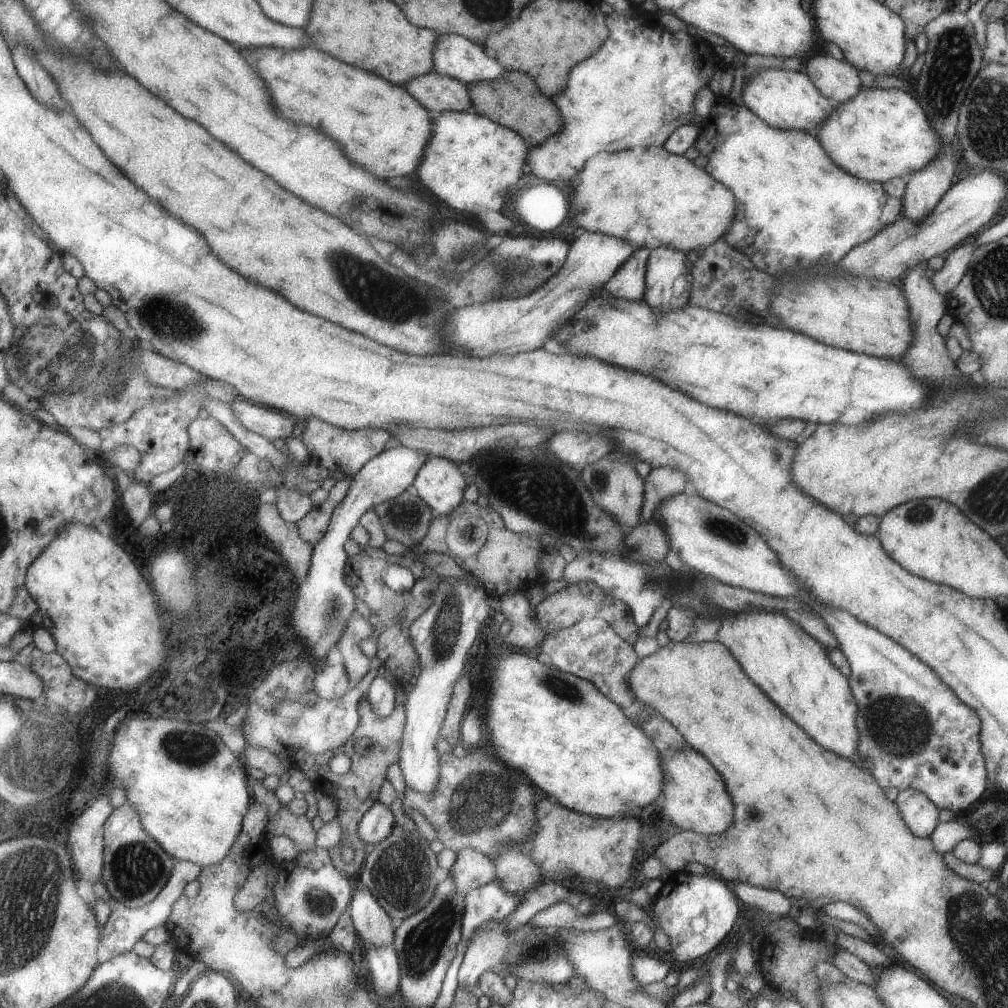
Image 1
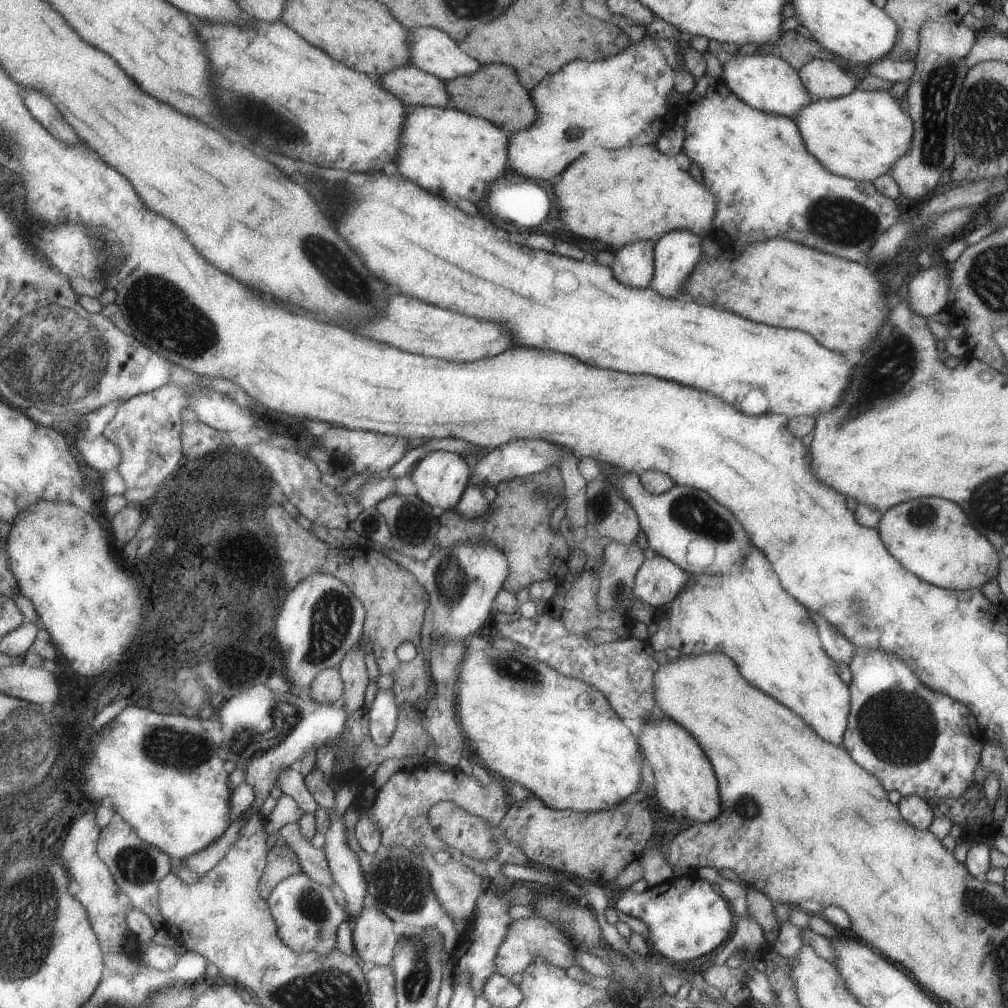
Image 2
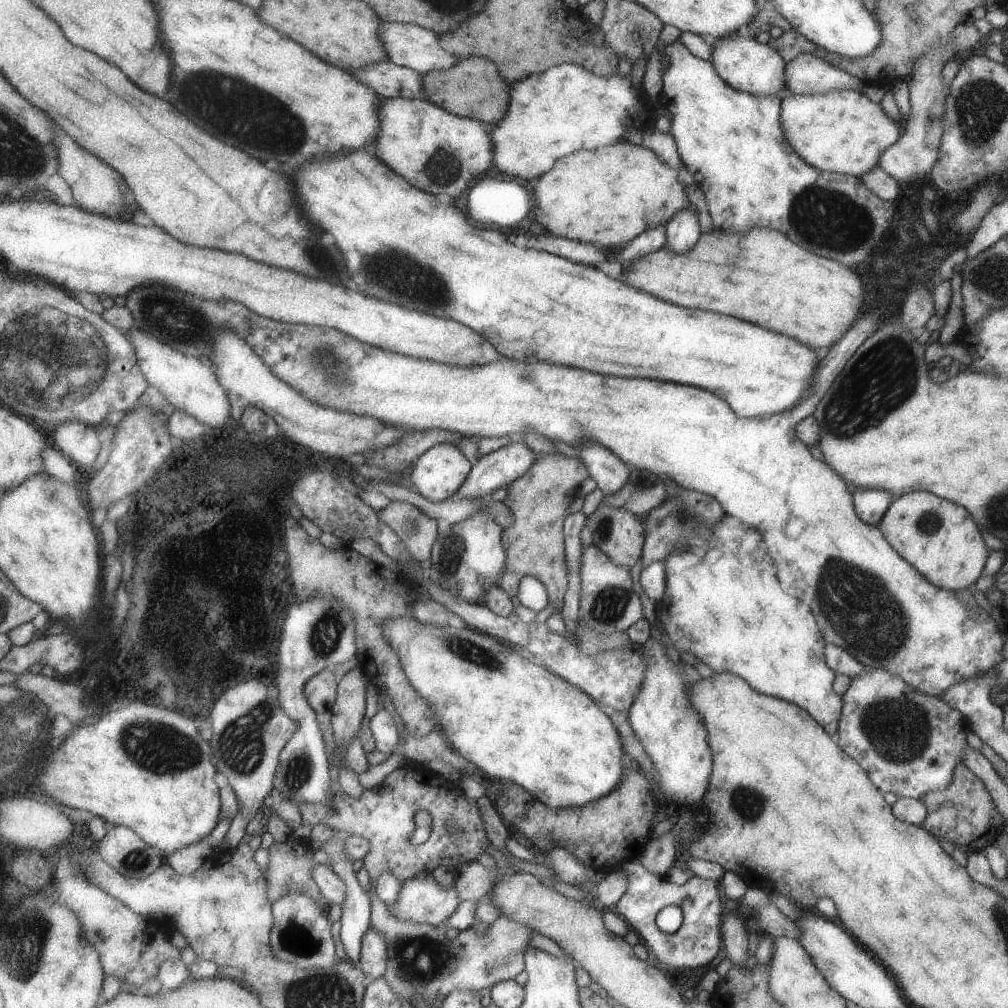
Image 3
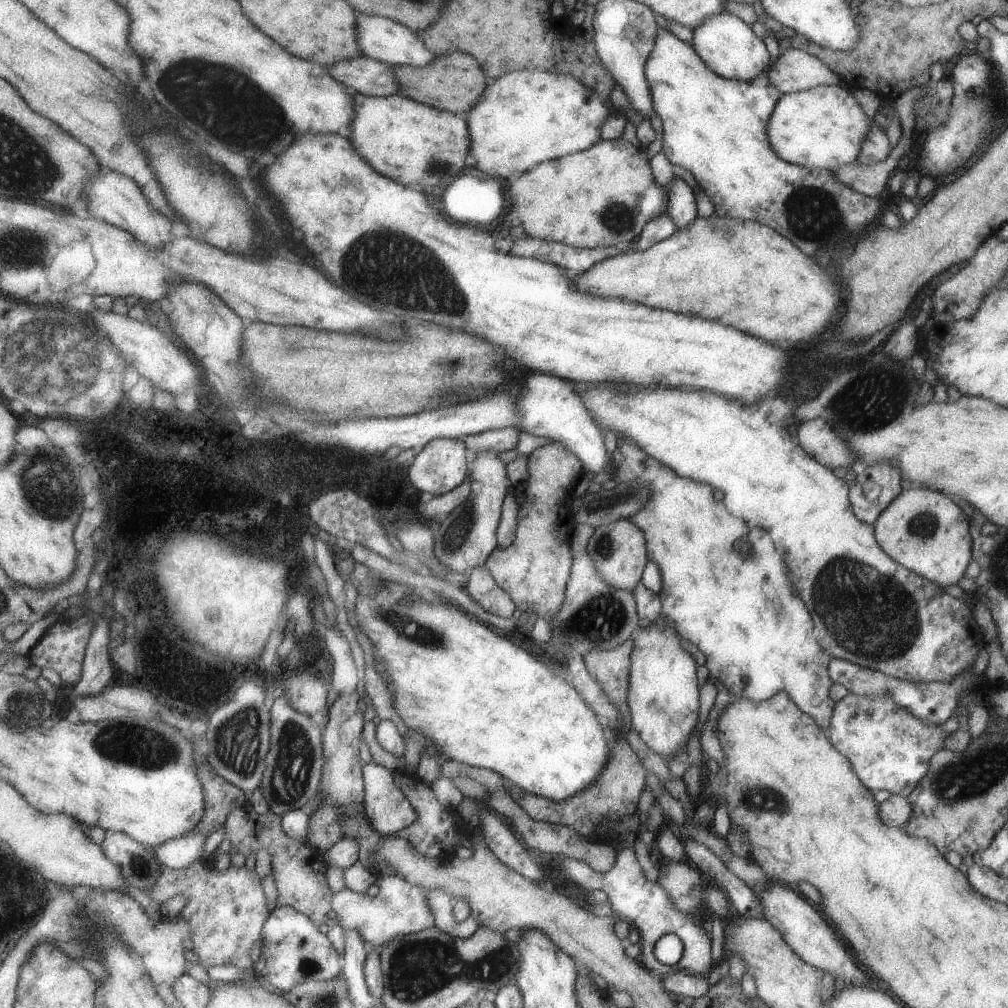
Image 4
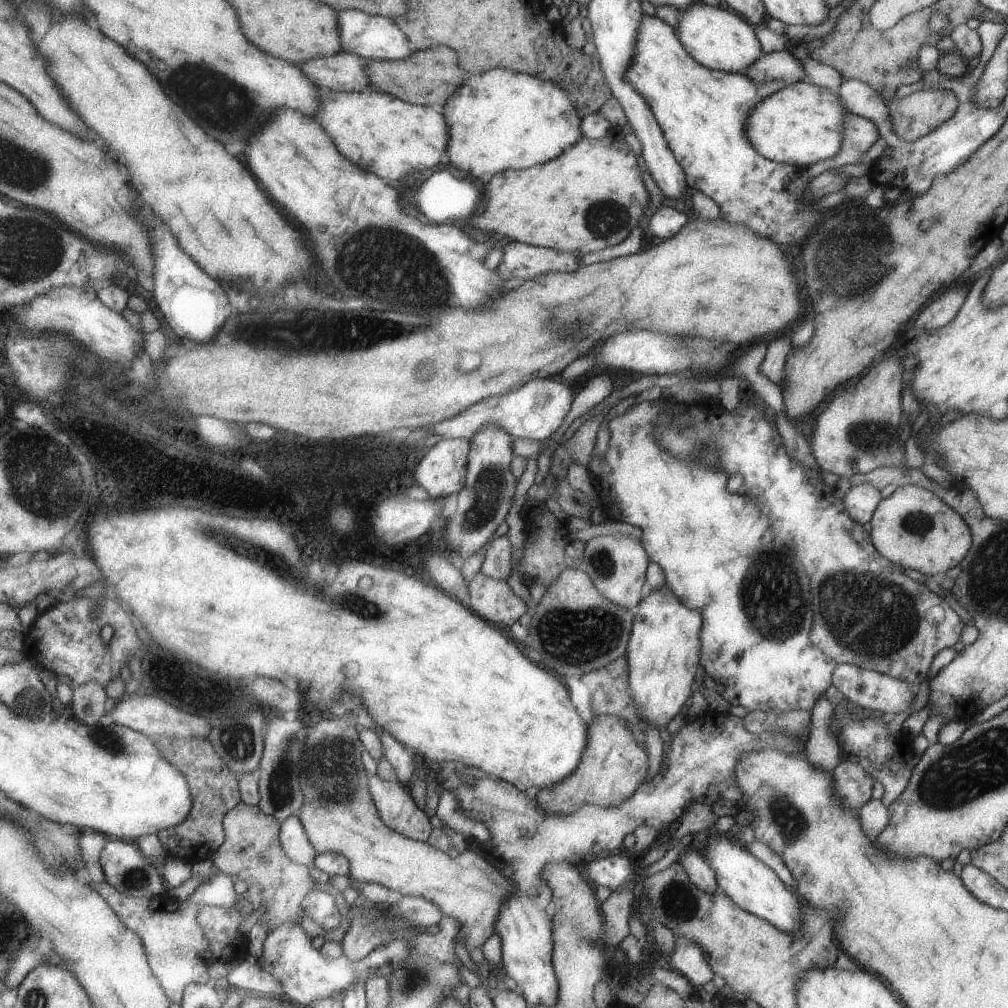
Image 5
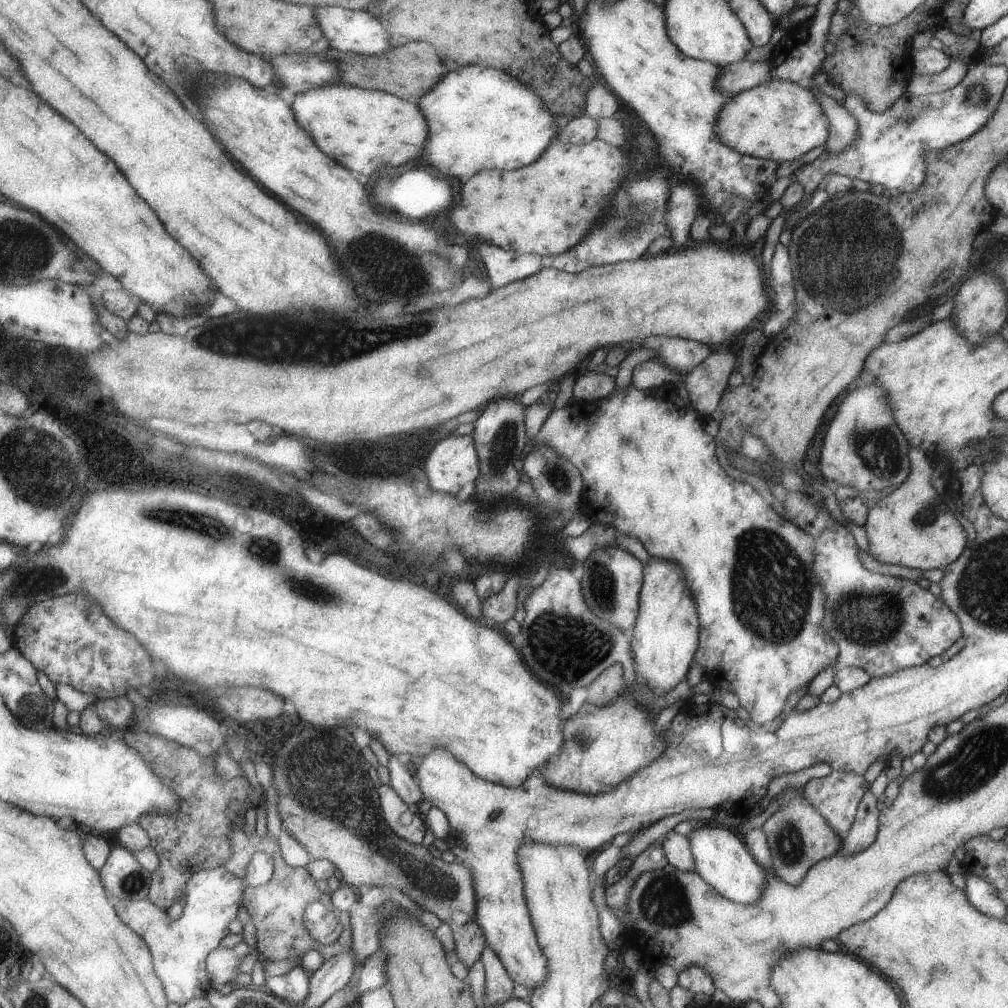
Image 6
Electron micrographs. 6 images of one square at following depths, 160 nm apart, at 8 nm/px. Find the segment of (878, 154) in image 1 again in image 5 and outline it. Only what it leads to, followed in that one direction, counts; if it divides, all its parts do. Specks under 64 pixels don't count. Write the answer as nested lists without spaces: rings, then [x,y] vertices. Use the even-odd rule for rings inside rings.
[[[806,80],[797,81],[785,84],[748,110],[744,135],[753,150],[763,158],[804,169],[806,165],[833,156],[839,150],[845,113],[849,112],[837,94]]]

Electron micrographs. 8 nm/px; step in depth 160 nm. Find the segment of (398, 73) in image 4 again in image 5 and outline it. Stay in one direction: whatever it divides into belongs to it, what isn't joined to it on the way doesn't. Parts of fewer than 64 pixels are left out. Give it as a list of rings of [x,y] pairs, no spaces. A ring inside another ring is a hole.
[[[439,46],[427,51],[414,51],[407,58],[394,61],[368,59],[366,64],[371,88],[394,94],[408,103],[440,109],[448,102],[449,94],[455,93],[467,76],[459,66],[457,52],[447,46]]]

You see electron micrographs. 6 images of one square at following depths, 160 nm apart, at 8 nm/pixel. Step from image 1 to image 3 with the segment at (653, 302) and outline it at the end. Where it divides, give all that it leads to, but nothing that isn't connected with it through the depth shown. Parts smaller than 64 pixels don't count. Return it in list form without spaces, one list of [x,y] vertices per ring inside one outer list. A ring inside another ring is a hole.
[[[693,205],[676,210],[664,227],[666,228],[666,243],[663,247],[677,254],[689,250],[701,232],[699,221],[697,221],[697,211]]]

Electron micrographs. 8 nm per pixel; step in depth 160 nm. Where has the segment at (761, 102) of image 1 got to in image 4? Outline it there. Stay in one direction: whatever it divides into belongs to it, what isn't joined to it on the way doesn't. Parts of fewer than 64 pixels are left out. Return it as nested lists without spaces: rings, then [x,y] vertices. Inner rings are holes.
[[[721,11],[706,16],[697,26],[692,28],[690,45],[705,66],[723,78],[750,81],[763,72],[769,62],[769,54],[763,41],[751,30],[751,27],[739,17]]]

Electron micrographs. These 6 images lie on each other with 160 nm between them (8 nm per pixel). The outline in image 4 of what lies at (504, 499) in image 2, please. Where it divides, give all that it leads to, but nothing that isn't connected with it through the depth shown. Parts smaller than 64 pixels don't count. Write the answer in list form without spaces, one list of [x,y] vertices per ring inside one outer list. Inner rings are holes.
[[[553,442],[539,447],[529,454],[527,468],[529,480],[522,484],[518,490],[520,511],[515,542],[509,548],[499,545],[490,554],[485,564],[493,573],[499,586],[502,586],[503,590],[506,590],[511,598],[514,598],[519,608],[534,611],[539,617],[550,621],[562,609],[566,588],[575,564],[572,553],[572,536],[577,525],[577,502],[573,499],[572,494],[583,474],[583,465],[579,460],[579,455],[576,455],[570,448],[567,448],[563,443]]]

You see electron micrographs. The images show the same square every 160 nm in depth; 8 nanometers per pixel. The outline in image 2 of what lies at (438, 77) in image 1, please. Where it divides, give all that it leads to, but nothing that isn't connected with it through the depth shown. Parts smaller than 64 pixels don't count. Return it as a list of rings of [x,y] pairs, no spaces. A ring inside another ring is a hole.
[[[413,64],[389,71],[377,81],[407,106],[455,108],[446,82]]]

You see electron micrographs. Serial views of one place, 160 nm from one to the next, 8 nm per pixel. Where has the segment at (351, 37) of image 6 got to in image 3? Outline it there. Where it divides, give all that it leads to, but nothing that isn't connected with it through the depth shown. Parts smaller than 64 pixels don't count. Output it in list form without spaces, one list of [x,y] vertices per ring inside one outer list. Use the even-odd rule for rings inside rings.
[[[383,21],[380,26],[380,38],[383,41],[388,60],[402,67],[407,67],[422,75],[428,72],[447,70],[458,61],[454,54],[447,52],[435,31],[412,25]]]

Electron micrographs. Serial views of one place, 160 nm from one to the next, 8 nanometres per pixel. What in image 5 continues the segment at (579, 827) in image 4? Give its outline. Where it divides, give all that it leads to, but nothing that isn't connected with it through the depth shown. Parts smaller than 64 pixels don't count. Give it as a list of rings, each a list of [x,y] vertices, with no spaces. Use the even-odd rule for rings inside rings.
[[[595,715],[587,725],[586,748],[579,766],[564,781],[540,789],[536,798],[540,807],[553,814],[574,813],[582,804],[612,807],[627,800],[647,776],[647,753],[636,741],[623,719],[613,715]]]

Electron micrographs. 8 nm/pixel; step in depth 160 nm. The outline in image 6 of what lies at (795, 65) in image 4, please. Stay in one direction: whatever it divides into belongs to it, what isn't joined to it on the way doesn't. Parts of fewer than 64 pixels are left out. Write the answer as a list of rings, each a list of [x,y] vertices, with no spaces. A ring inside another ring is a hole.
[[[745,59],[735,61],[719,68],[717,78],[714,80],[716,89],[729,97],[769,78],[769,60],[751,62]]]

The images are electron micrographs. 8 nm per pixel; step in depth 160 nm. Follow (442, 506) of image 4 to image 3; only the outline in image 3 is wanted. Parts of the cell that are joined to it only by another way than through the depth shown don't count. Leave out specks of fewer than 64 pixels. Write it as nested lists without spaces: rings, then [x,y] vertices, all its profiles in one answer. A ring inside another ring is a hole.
[[[514,439],[511,444],[481,456],[456,492],[461,499],[487,499],[497,488],[509,487],[533,466],[536,452]]]

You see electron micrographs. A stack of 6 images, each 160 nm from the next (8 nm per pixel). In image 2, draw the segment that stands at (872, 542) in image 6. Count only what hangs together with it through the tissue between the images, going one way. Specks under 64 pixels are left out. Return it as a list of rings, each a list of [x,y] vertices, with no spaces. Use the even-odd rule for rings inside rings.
[[[917,497],[888,508],[881,516],[876,528],[887,552],[900,562],[909,572],[921,580],[943,586],[952,591],[979,589],[989,579],[995,579],[998,572],[1000,554],[991,543],[971,526],[957,504],[941,497]]]

